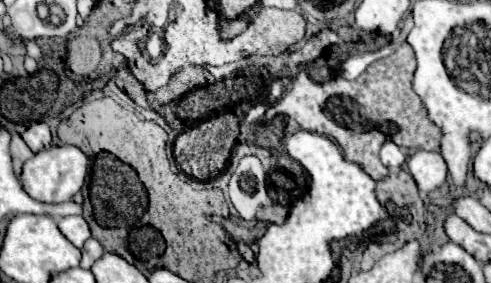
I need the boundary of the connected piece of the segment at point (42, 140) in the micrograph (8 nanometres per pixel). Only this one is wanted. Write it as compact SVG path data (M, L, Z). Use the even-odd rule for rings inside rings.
M42 121L32 123L32 125L22 133L22 137L24 137L26 145L28 145L34 153L38 153L40 149L46 149L46 147L50 145L50 141L52 141L52 133L50 133L48 125L42 123Z

